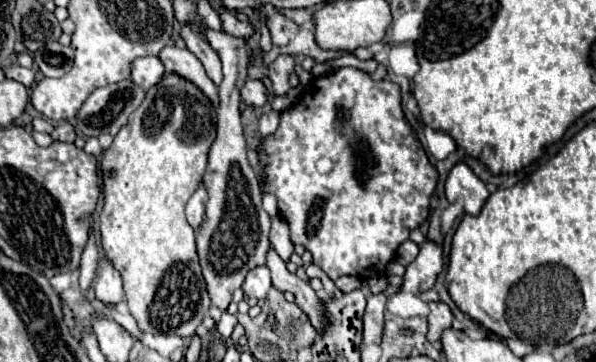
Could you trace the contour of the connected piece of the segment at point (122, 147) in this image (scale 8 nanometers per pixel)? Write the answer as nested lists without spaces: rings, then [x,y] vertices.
[[[165,73],[163,81],[147,91],[141,107],[129,117],[129,123],[115,135],[111,147],[103,153],[101,171],[105,203],[99,215],[101,247],[105,259],[123,277],[129,311],[143,333],[173,333],[179,337],[191,337],[209,313],[211,299],[201,275],[195,253],[195,231],[185,217],[185,205],[205,173],[207,153],[215,141],[215,123],[215,107],[195,85]]]

